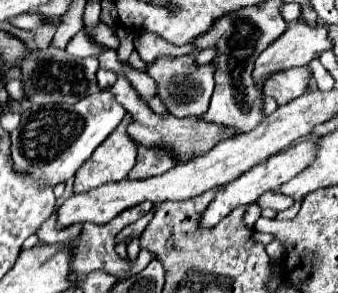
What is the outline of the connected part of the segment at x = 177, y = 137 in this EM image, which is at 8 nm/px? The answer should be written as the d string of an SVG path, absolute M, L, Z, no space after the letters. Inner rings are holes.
M121 73L117 75L115 85L109 87L109 91L113 91L113 97L117 97L117 103L121 103L125 107L125 113L131 115L131 125L129 125L129 135L149 147L167 147L175 153L177 161L185 163L189 159L195 159L199 155L205 155L207 151L211 151L219 141L227 139L227 129L215 125L215 123L207 123L203 119L197 117L189 117L189 119L175 119L173 115L157 115L153 113L147 103L137 95L137 91L131 87L131 83L127 81L127 77Z

